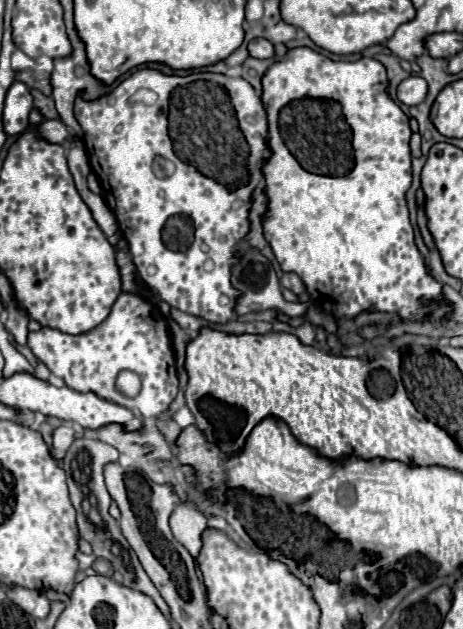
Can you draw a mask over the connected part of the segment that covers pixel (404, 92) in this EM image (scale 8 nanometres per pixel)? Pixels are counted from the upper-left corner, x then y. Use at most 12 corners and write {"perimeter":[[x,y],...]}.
{"perimeter":[[408,76],[398,86],[398,100],[406,106],[424,102],[428,84]]}

